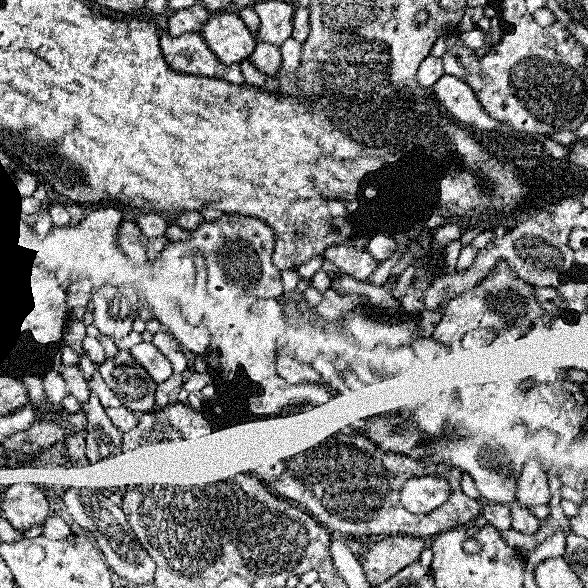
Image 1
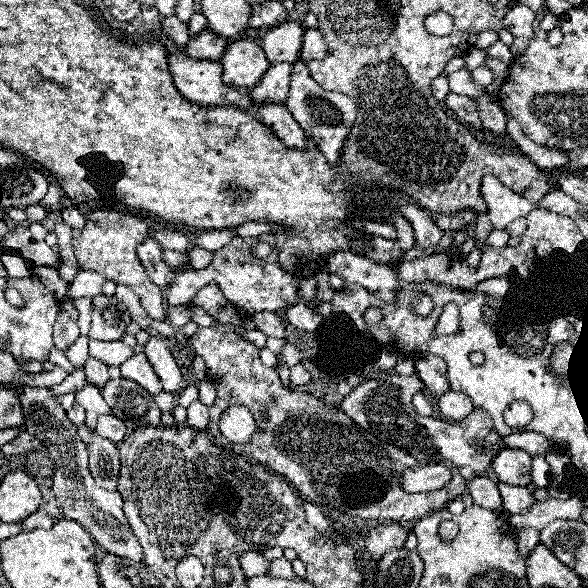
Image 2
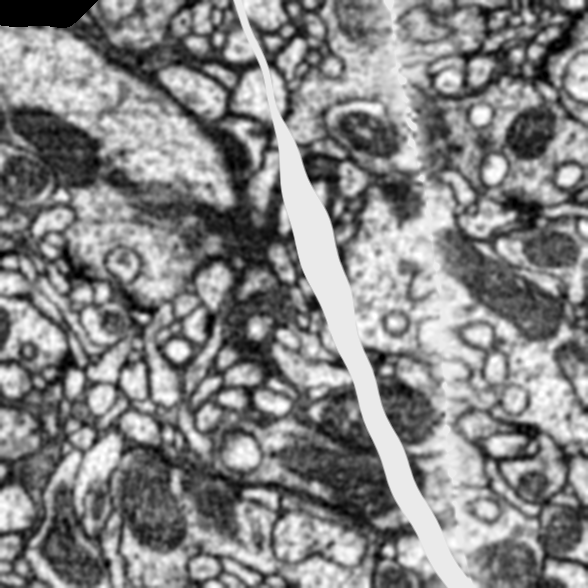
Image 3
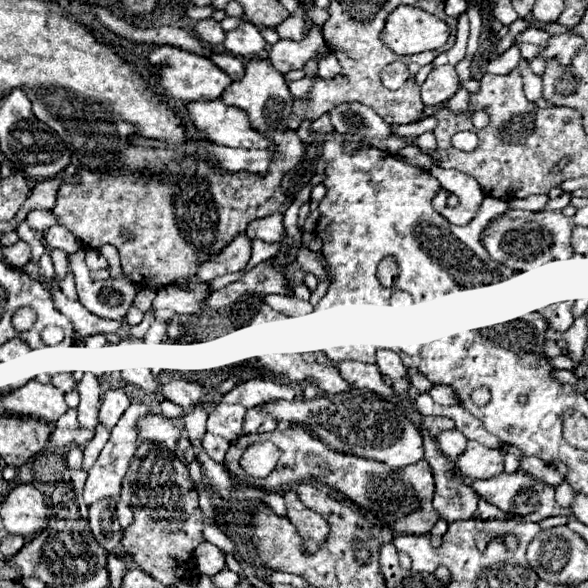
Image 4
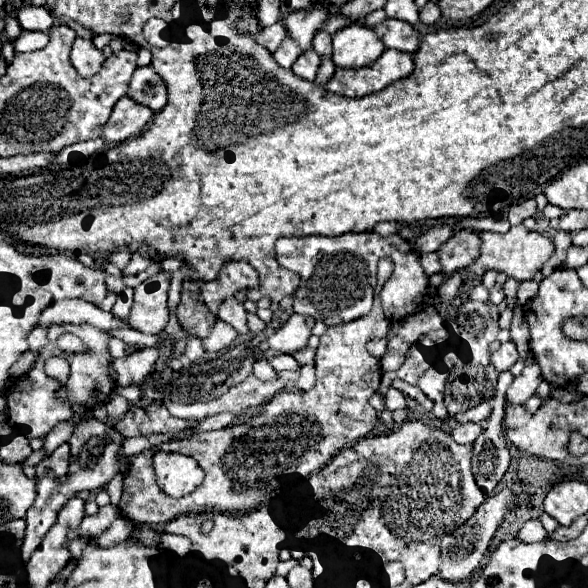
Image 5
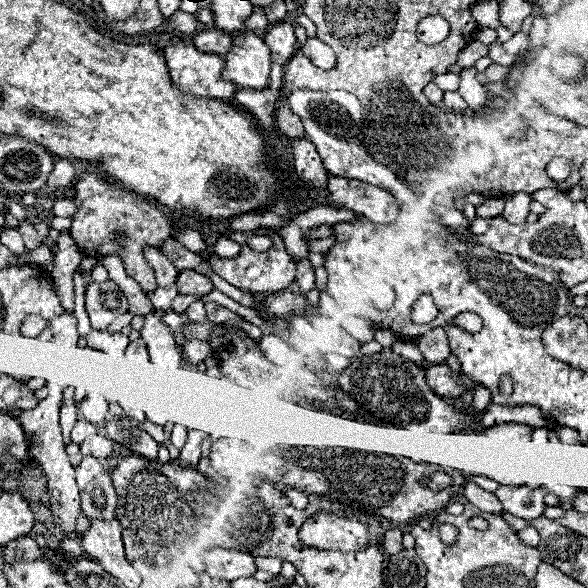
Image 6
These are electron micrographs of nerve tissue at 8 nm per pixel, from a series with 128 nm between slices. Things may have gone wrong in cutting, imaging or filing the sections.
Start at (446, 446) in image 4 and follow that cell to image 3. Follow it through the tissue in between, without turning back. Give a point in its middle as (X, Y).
(478, 425)

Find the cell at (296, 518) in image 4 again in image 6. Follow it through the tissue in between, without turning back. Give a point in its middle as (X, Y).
(324, 531)

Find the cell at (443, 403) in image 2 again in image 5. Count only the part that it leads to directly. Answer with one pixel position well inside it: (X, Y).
(116, 406)

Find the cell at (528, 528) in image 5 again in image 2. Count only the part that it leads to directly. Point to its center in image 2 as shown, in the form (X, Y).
(39, 520)

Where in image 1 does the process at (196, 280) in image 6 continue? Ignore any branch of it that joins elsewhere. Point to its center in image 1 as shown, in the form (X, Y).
(352, 488)

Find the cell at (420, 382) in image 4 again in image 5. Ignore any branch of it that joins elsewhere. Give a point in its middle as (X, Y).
(126, 372)

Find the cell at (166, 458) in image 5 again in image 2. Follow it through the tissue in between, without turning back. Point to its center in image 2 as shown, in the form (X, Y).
(429, 478)

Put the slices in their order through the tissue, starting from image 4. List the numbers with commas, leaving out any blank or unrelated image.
4, 3, 6, 2, 1, 5

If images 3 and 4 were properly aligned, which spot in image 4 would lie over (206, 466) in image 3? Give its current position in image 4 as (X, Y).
(219, 463)

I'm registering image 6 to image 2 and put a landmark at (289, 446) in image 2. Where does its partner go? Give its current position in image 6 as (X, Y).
(290, 454)

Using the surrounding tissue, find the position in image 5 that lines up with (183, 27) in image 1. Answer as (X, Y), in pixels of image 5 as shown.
(394, 46)

